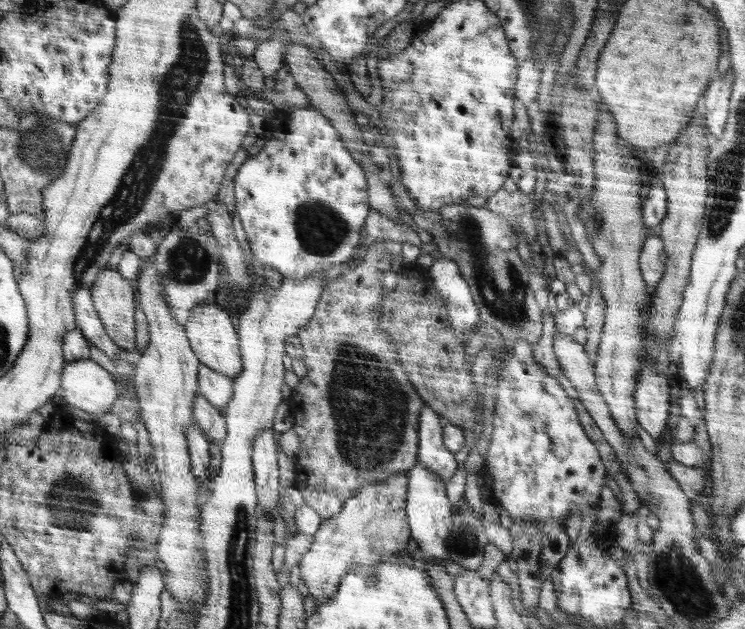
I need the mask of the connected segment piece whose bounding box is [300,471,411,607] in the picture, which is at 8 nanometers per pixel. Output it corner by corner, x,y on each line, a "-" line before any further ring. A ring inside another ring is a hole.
405,471
382,483
367,484
343,505
339,515
322,521
313,535
310,550
303,554
300,562
300,576
316,607
331,600
344,576
353,568
376,566
400,557
400,550
405,550
410,540
410,522
406,522
404,512
410,482
411,474

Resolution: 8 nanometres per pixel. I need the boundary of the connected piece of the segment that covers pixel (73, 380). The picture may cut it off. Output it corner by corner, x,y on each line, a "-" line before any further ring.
90,358
67,363
59,394
84,412
100,416
119,398
114,378

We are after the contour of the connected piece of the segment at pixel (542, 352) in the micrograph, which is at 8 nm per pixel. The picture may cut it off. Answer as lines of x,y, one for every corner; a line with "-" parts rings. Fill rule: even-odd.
548,294
548,314
542,315
542,334
540,339
532,347
534,360
545,368
550,377
558,378
561,366
557,361
554,350
554,335
556,334
555,316
559,313
555,297

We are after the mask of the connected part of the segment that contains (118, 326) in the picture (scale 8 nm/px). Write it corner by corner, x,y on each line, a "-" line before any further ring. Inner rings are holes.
104,269
91,286
91,295
108,336
122,350
134,350
134,290
116,269

